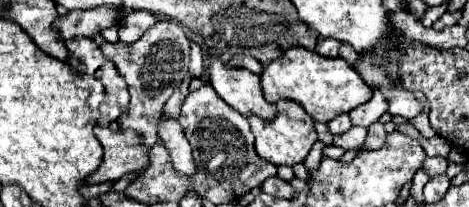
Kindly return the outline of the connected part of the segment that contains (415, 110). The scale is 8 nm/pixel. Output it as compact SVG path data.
M388 88L388 90L382 90L384 92L384 98L388 100L388 112L394 116L404 116L404 118L414 118L416 114L420 114L422 106L418 104L418 100L414 98L412 92L408 90L398 90L398 88Z

